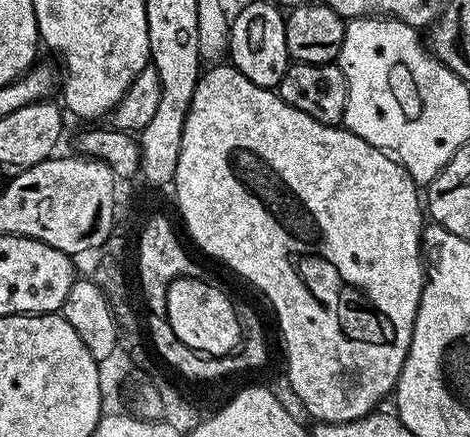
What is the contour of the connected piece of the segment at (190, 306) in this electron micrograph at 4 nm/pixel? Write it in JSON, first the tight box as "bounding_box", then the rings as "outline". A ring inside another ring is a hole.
{"bounding_box":[162,276,241,358],"outline":[[[200,276],[172,279],[168,283],[168,293],[164,295],[162,305],[175,335],[201,355],[222,358],[232,354],[241,345],[241,331],[235,314],[236,302],[228,299],[218,287],[203,282]]]}

